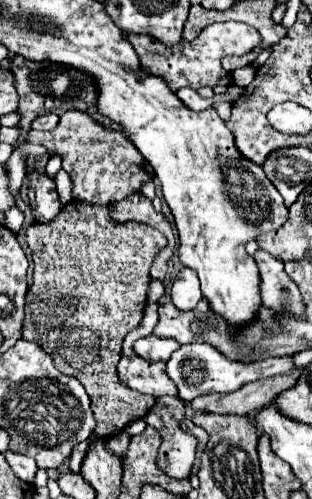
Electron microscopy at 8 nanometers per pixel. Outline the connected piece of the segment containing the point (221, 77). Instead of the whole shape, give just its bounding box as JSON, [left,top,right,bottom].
[126,23,258,91]

